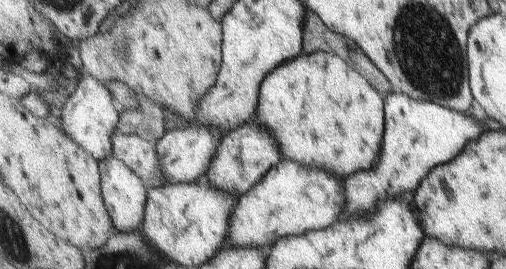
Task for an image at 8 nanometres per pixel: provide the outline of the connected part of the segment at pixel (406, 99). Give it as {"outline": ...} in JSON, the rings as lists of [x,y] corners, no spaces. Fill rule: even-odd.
{"outline":[[[390,93],[386,97],[385,113],[388,115],[386,125],[386,135],[384,136],[384,155],[380,155],[380,163],[378,167],[374,167],[372,171],[364,171],[360,175],[352,175],[348,177],[344,183],[348,183],[348,193],[344,191],[344,195],[348,195],[348,207],[344,207],[346,215],[358,215],[358,213],[366,213],[366,211],[374,211],[376,205],[380,203],[380,199],[392,199],[398,193],[408,193],[408,191],[416,191],[420,187],[420,183],[430,175],[430,171],[442,163],[448,163],[452,159],[456,159],[464,147],[470,141],[479,139],[483,134],[483,122],[473,117],[470,112],[468,114],[457,112],[446,105],[437,104],[431,101],[417,100],[412,96],[404,93]]]}

